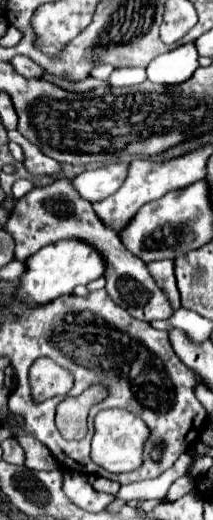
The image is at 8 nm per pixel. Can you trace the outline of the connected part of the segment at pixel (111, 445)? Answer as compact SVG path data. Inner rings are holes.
M111 408L111 410L103 410L95 416L95 434L93 434L93 442L91 442L91 460L99 466L103 466L105 470L113 472L113 474L121 474L121 472L131 472L135 468L139 468L143 464L143 446L149 438L149 428L147 424L143 424L143 420L139 420L139 416L135 416L129 410L121 410L121 408Z

